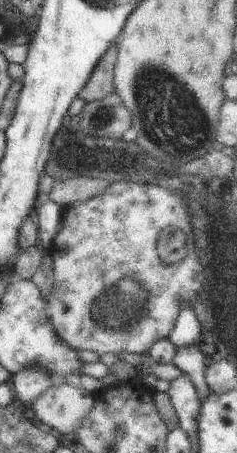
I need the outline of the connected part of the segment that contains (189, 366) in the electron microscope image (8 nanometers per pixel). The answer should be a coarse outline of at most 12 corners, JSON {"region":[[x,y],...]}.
{"region":[[202,345],[176,350],[173,362],[192,376],[200,399],[212,397]]}

